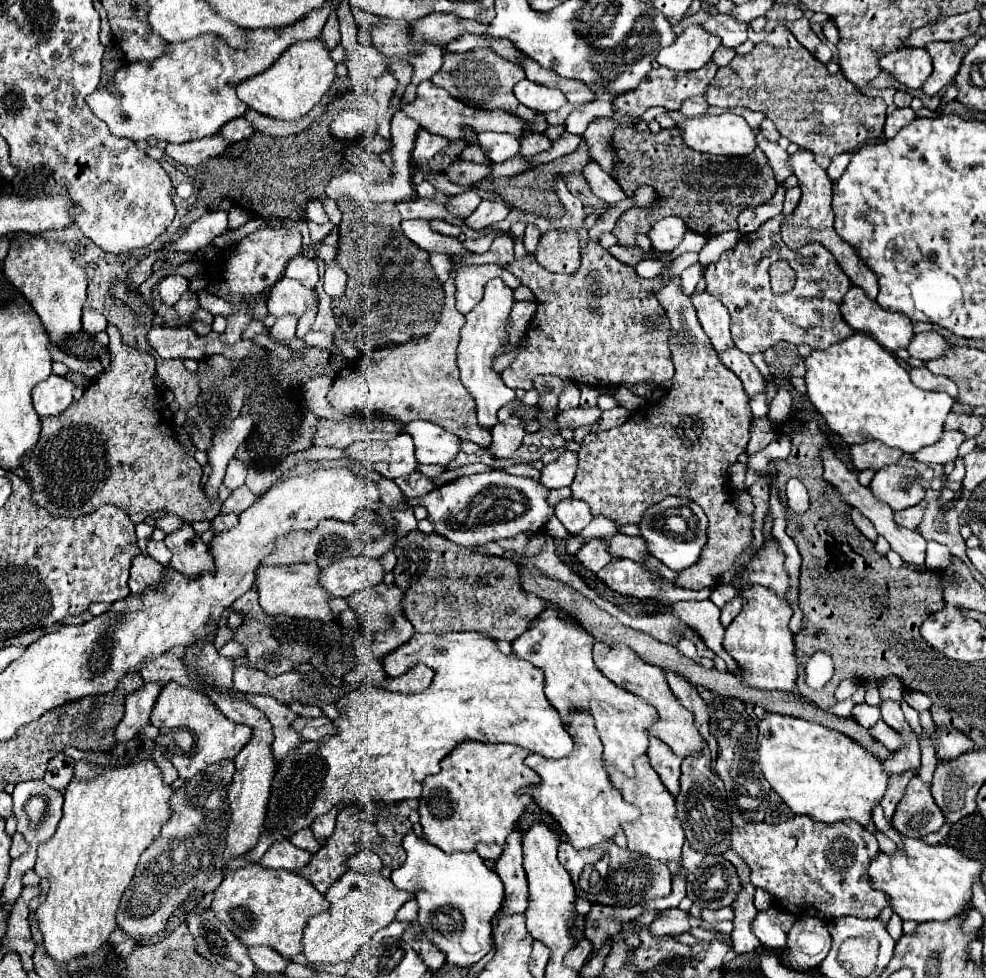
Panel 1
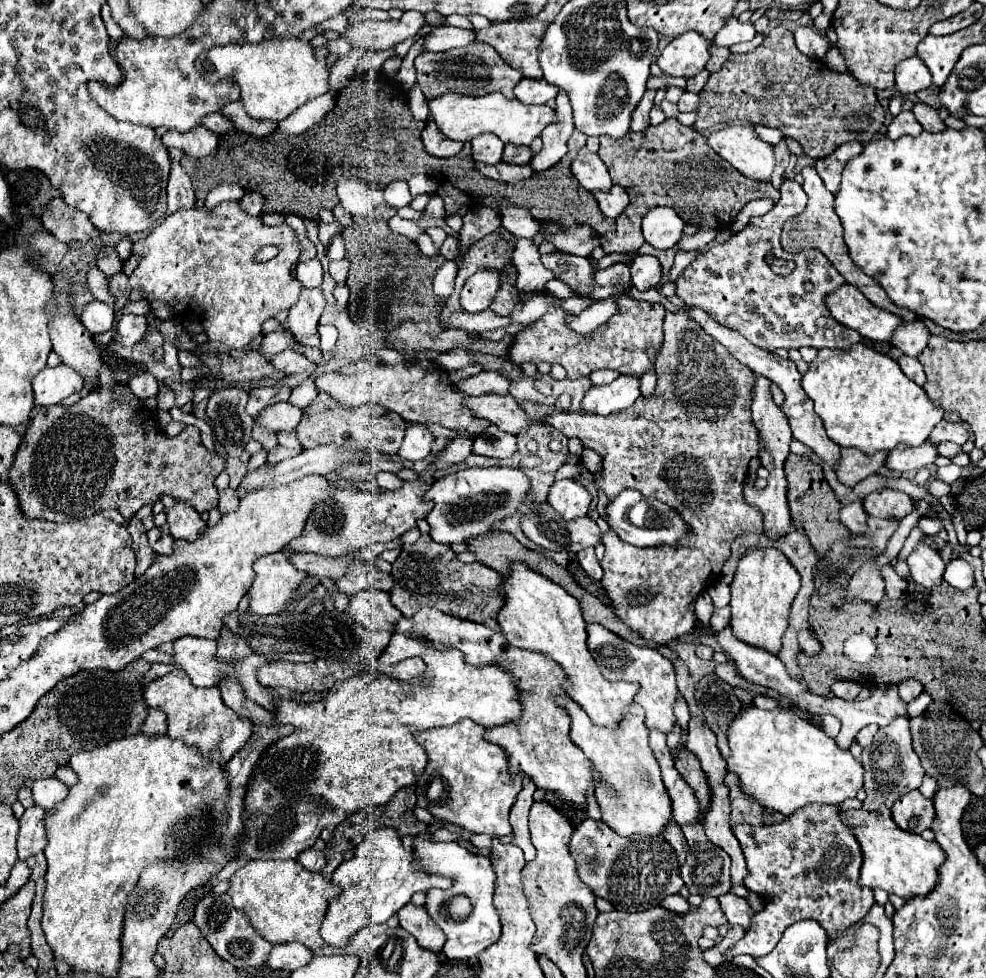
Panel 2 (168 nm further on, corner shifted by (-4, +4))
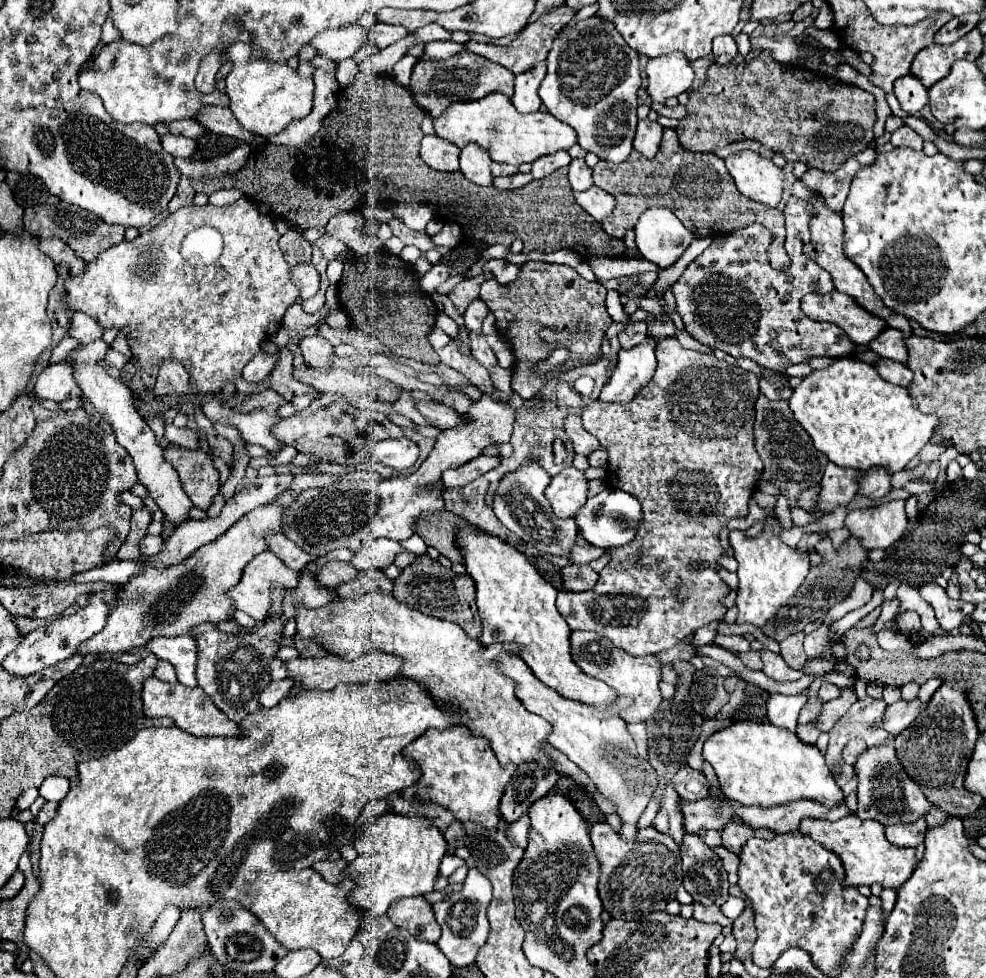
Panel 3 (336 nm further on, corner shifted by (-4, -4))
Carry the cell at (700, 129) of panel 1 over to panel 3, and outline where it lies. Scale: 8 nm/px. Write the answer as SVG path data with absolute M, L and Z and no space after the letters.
M743 150L729 156L725 160L725 166L743 196L771 208L779 206L785 174L771 160L759 156L757 152Z

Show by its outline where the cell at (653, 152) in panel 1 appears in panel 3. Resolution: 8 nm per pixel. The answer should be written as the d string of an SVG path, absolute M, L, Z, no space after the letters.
M667 128L663 132L661 150L653 160L645 158L637 150L629 154L629 158L617 166L609 162L597 162L593 168L593 184L601 190L609 192L615 198L613 212L601 220L603 230L613 238L623 238L627 228L633 228L639 214L651 206L665 206L675 212L675 216L683 222L683 226L693 232L697 238L709 236L715 238L719 234L745 228L753 222L767 226L774 234L774 240L768 248L767 255L771 266L775 269L786 269L790 260L784 249L785 216L781 210L769 210L769 206L761 206L759 202L749 202L737 186L733 186L733 178L725 168L725 162L715 154L699 154L689 152L679 144L677 132Z

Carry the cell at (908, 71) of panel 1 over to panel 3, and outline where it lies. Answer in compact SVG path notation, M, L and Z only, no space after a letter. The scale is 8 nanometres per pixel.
M907 74L905 78L899 78L895 82L895 96L897 96L903 112L913 114L913 116L917 116L921 112L921 108L927 104L927 88L911 74Z

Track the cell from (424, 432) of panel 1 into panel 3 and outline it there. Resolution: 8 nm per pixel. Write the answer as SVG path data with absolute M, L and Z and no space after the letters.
M387 438L377 444L367 444L365 446L367 456L383 466L395 468L395 470L405 470L411 468L419 456L419 448L413 440L409 438Z

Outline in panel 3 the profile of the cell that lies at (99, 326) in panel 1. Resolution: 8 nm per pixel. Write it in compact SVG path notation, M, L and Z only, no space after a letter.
M75 312L69 322L69 336L75 338L81 344L89 344L93 340L99 340L103 334L103 328L99 322L83 312Z

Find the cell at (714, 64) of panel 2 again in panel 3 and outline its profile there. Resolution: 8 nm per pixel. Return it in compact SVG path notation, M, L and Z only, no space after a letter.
M705 56L705 58L699 58L699 60L693 60L691 62L691 68L695 70L695 78L697 80L705 80L705 70L713 64L713 56Z

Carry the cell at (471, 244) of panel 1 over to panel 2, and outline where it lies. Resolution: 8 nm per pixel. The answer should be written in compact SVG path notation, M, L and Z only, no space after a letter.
M449 236L443 246L441 246L441 254L447 258L447 260L453 260L457 256L457 248L459 248L459 240L455 236Z

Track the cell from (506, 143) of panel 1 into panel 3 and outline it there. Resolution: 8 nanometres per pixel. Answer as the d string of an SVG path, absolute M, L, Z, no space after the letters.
M467 144L461 150L461 172L467 180L471 180L477 186L491 186L493 184L493 176L491 176L491 160L487 158L485 150L481 150L479 146Z

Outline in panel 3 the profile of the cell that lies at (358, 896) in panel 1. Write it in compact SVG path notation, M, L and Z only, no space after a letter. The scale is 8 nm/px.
M391 812L375 816L375 820L363 830L361 838L353 844L359 856L349 864L349 874L355 876L353 880L357 884L351 892L351 902L371 918L387 914L389 906L397 898L431 892L439 874L441 858L447 850L443 834L427 818Z

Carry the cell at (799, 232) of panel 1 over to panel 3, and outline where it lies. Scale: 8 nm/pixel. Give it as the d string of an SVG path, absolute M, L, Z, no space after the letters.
M819 196L809 198L809 202L813 202L813 206L815 206L815 216L811 218L811 240L809 240L809 244L803 248L805 256L811 258L813 262L817 262L821 268L825 268L825 270L831 274L835 290L839 290L839 292L843 292L843 294L855 298L855 302L857 302L861 308L865 308L867 312L871 312L871 314L879 316L881 320L885 320L885 324L887 324L889 328L899 330L899 332L903 334L903 338L909 338L909 336L911 336L909 320L907 320L905 316L901 316L901 314L895 316L895 314L891 314L889 308L881 306L881 300L877 298L877 294L873 294L873 288L869 286L865 274L861 274L859 266L853 264L853 262L849 262L849 258L843 254L843 220L841 220L841 216L835 214L835 212L831 212L831 210L827 210L825 200L819 198Z

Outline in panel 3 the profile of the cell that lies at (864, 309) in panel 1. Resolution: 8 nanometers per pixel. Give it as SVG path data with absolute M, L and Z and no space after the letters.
M837 290L829 294L805 294L801 310L817 322L831 322L845 330L853 344L869 344L883 328L885 322L863 310L851 296Z

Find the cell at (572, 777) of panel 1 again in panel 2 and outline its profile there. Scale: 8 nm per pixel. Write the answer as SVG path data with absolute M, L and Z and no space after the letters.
M425 606L425 610L419 610L417 616L413 618L403 618L397 624L397 632L421 634L435 648L447 648L447 646L457 648L465 654L467 662L473 666L499 664L499 666L505 666L509 672L517 674L521 704L525 704L525 716L521 716L521 720L517 722L509 722L505 726L497 726L489 730L487 736L491 738L493 744L499 744L501 748L507 750L509 766L533 778L537 788L551 790L559 794L573 808L587 812L587 790L597 786L597 770L593 770L593 762L569 738L571 718L567 710L555 704L557 702L555 694L559 696L567 694L567 690L563 688L565 674L561 666L557 666L557 662L553 664L551 658L545 658L543 654L533 654L529 650L511 646L503 634L493 632L483 624L459 620L455 616L437 612L431 606Z

